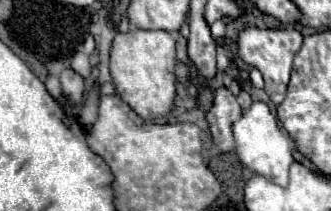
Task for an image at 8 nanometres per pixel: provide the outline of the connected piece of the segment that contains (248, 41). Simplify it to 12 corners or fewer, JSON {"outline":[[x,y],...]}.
{"outline":[[247,28],[243,62],[261,70],[275,106],[285,98],[301,48],[299,30]]}

